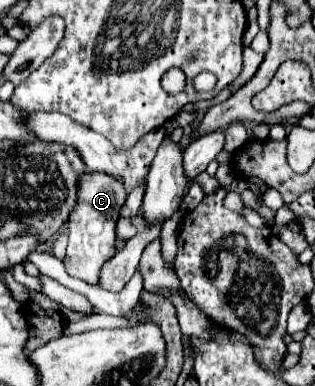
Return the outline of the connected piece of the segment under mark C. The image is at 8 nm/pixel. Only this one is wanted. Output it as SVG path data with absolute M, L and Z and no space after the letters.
M81 173L81 181L77 187L77 205L73 207L73 213L69 213L69 245L67 253L63 257L65 271L71 277L77 277L89 285L99 283L101 265L109 261L109 257L115 255L115 225L119 215L123 213L123 205L127 199L127 191L117 181L117 177L109 177L107 173Z

